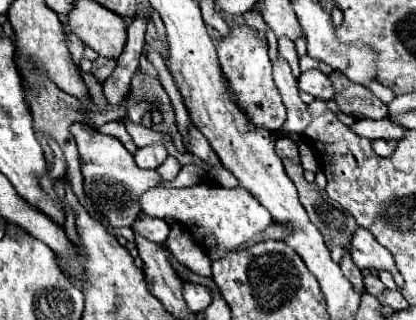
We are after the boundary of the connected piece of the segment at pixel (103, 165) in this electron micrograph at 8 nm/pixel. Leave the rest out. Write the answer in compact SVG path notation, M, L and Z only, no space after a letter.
M73 124L71 134L75 136L77 146L79 146L81 172L85 178L85 192L87 192L91 204L95 204L97 212L101 212L103 216L109 218L111 226L115 226L115 228L131 226L131 222L141 212L141 208L137 204L139 196L143 192L147 192L149 188L163 184L163 178L159 176L157 170L139 168L133 160L133 154L129 154L125 150L125 146L113 136L105 136L99 132L85 132L85 128L81 128L81 124Z

